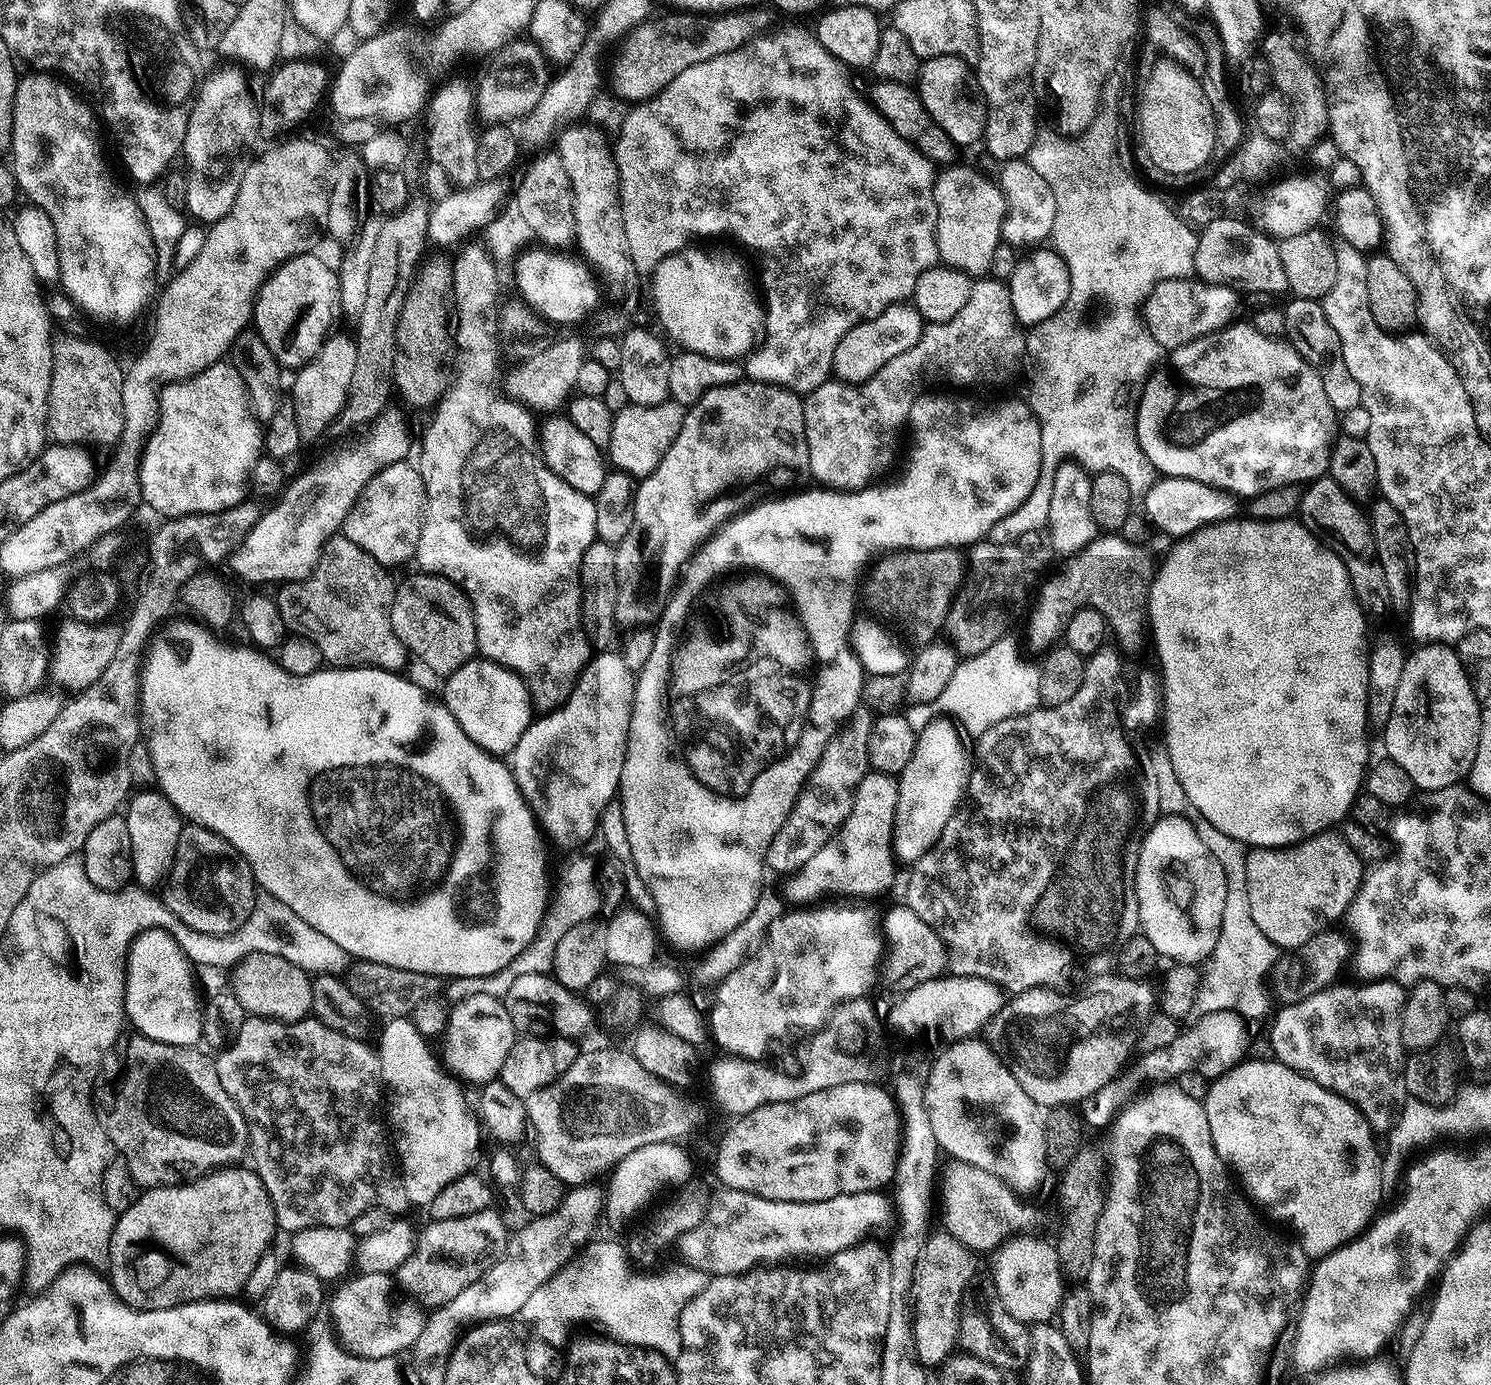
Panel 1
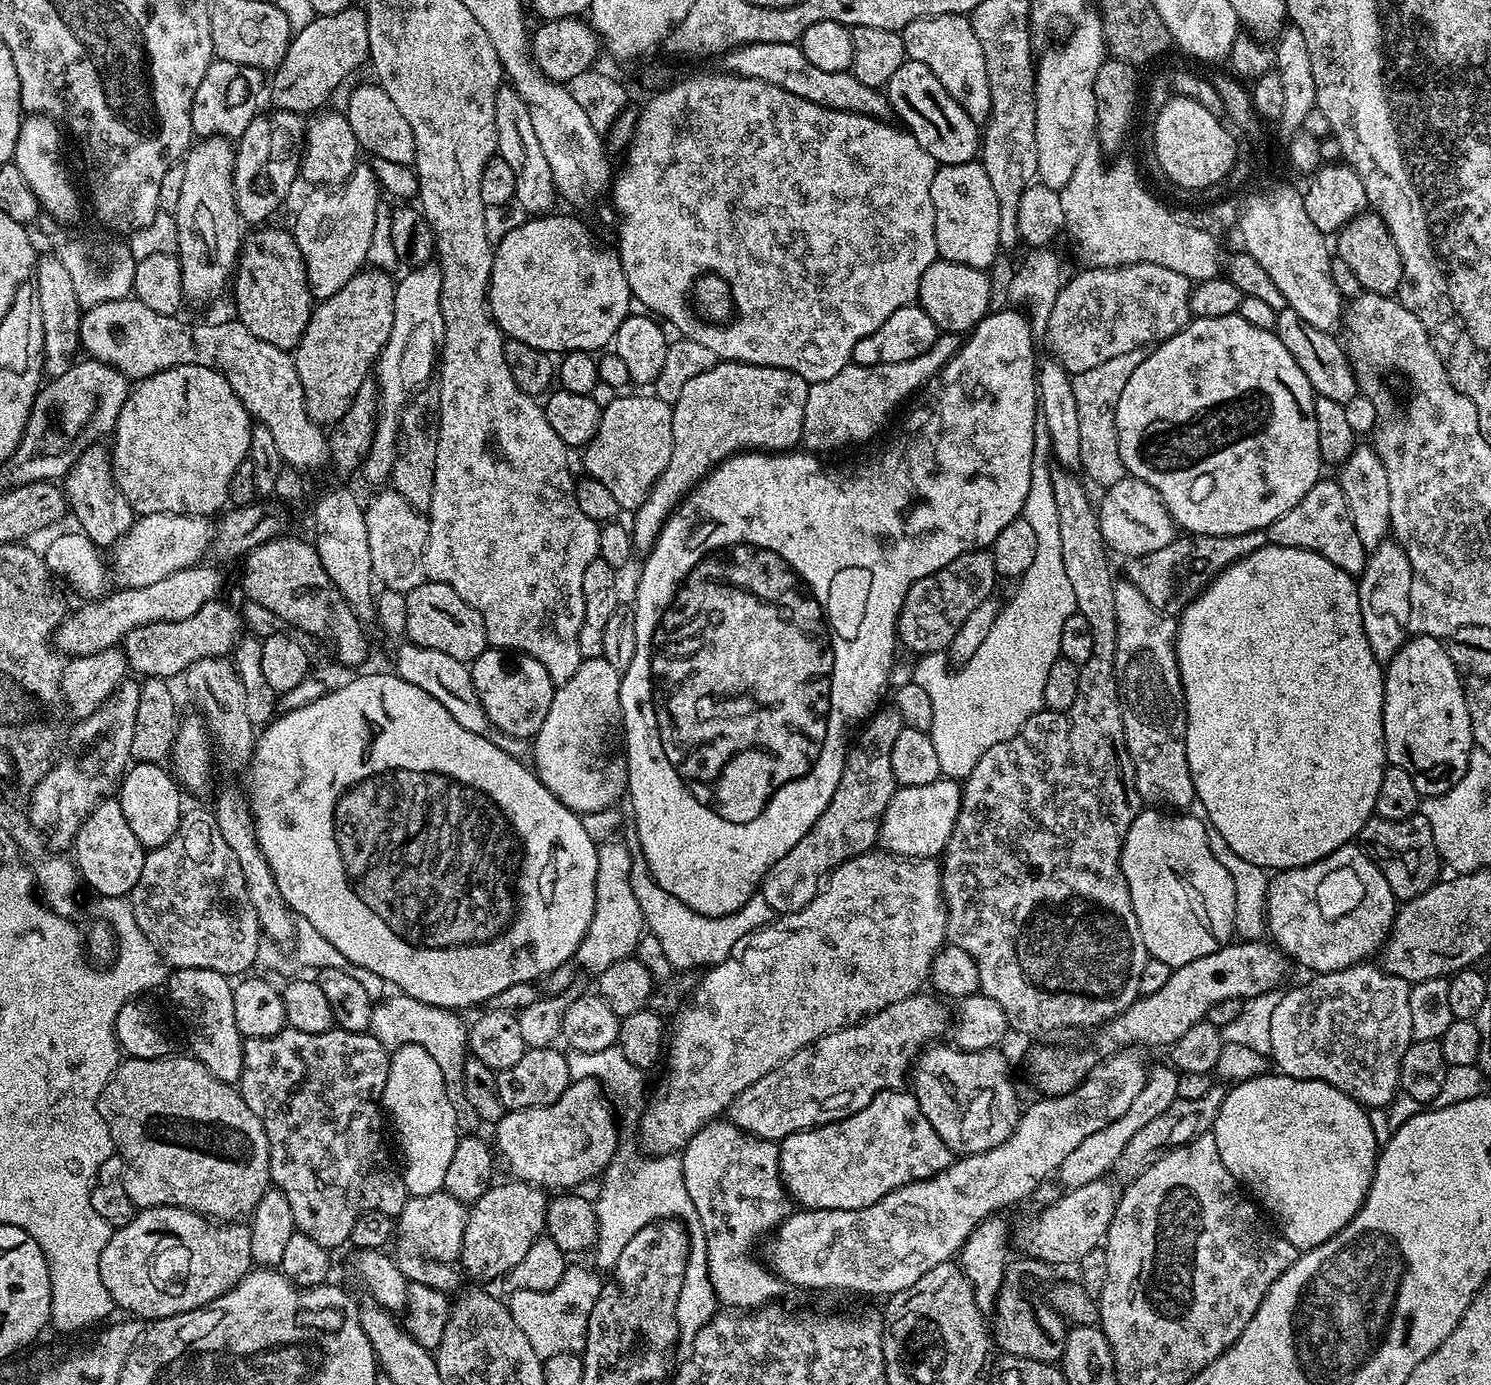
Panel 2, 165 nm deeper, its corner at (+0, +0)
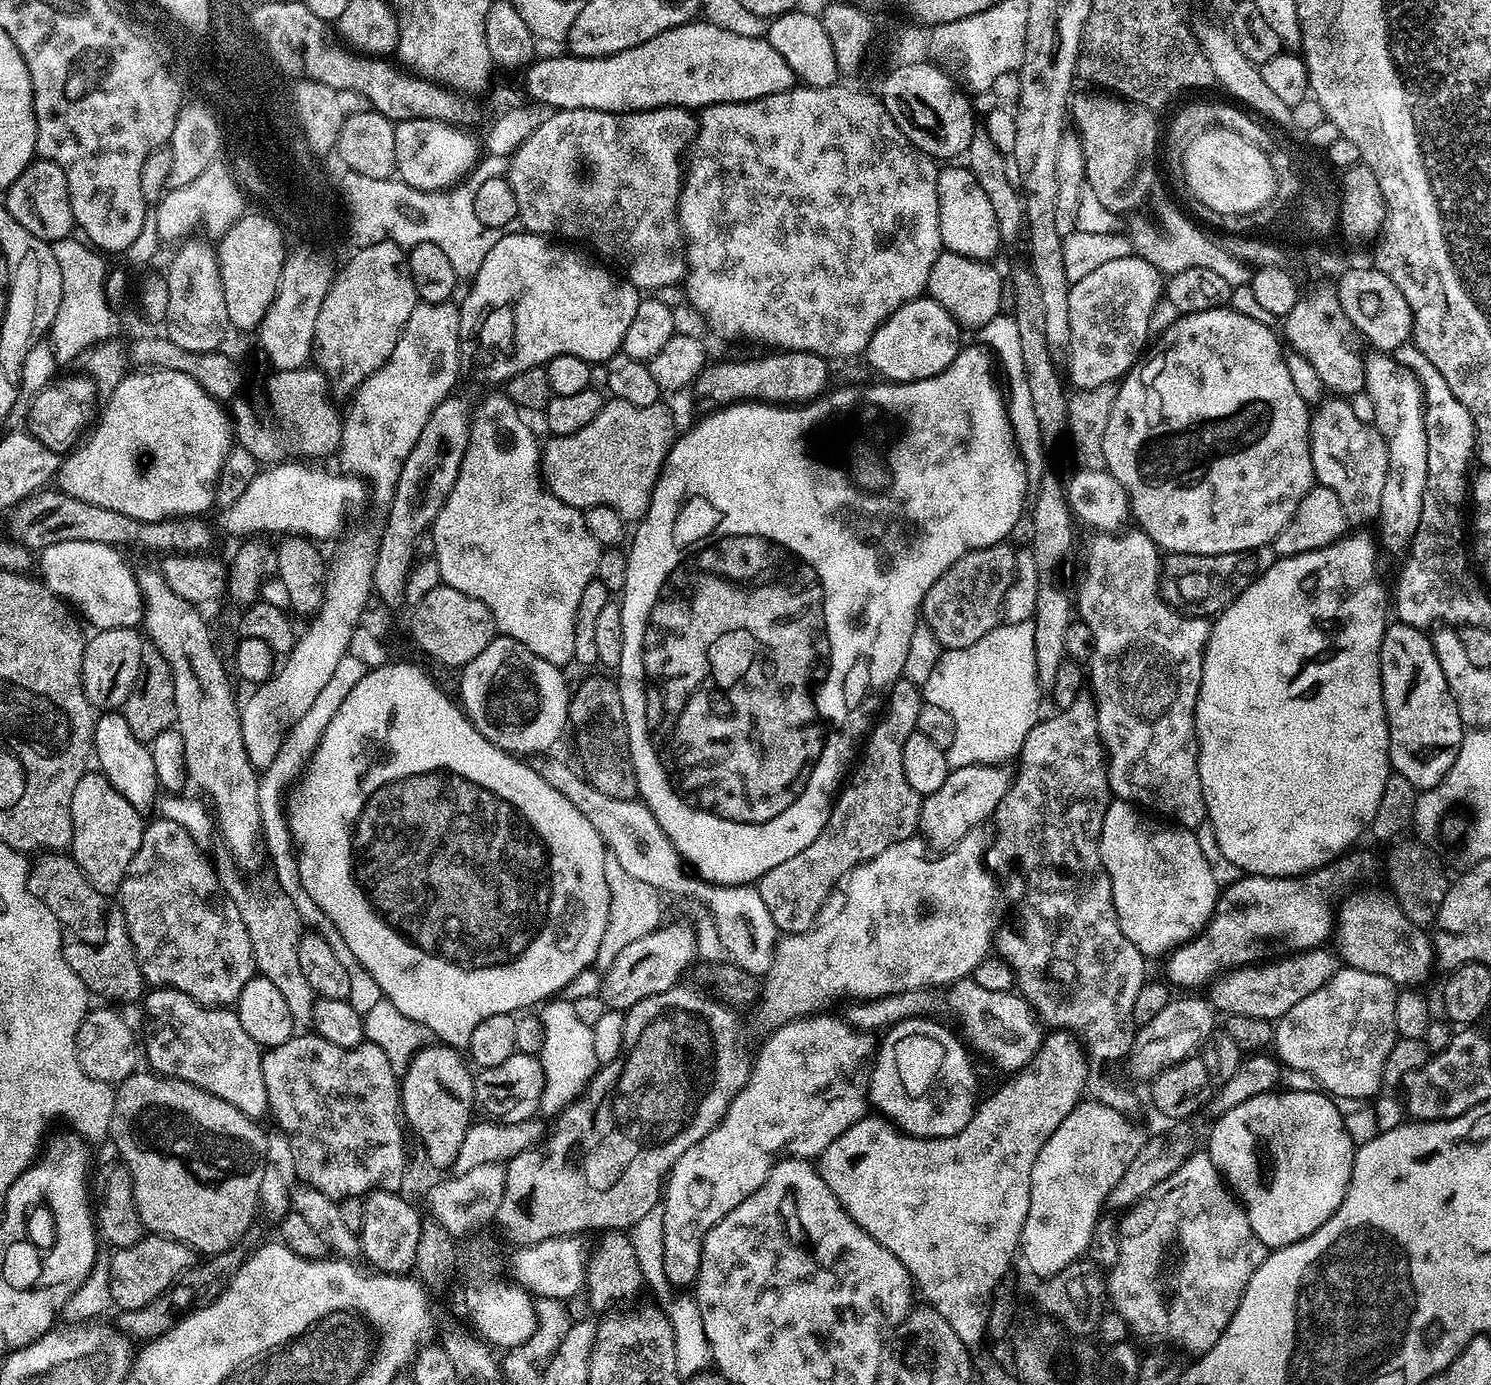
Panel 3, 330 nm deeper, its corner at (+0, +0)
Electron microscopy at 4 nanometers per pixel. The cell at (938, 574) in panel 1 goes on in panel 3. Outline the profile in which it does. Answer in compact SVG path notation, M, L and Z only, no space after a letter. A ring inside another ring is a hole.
M1001 542L994 546L975 548L968 552L946 574L942 574L926 590L922 609L922 624L933 632L941 649L969 648L1002 620L1006 590L1016 577L1017 549L1011 543Z

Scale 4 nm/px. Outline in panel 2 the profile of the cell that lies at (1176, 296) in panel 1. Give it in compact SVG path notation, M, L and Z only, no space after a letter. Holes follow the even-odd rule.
M1130 264L1116 268L1085 267L1080 273L1063 285L1054 302L1049 316L1046 337L1051 355L1059 360L1069 374L1085 372L1118 354L1126 354L1135 348L1155 345L1161 340L1169 340L1188 325L1192 316L1193 281L1168 270L1164 266L1152 264Z

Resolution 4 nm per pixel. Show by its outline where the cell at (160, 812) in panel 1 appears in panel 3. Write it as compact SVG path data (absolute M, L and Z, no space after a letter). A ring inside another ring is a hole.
M108 710L108 711L105 711L103 714L97 715L96 729L94 730L94 738L92 739L92 746L94 749L95 763L97 762L100 763L100 764L97 764L99 771L104 773L104 777L108 779L108 781L110 782L110 786L114 786L114 790L118 790L118 794L122 794L122 798L126 798L126 802L130 802L130 806L134 806L142 814L147 813L147 808L150 807L151 804L153 807L153 805L157 803L158 791L156 792L156 787L158 787L160 784L159 778L156 777L156 760L154 757L152 757L151 750L148 749L151 747L149 747L149 745L145 743L145 741L139 740L138 738L134 738L134 734L130 730L130 726L126 722L126 718L123 716L123 714L121 714L119 711L116 711L116 710Z

